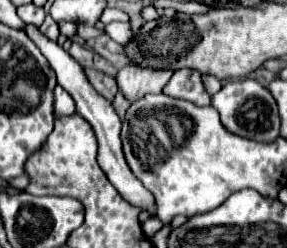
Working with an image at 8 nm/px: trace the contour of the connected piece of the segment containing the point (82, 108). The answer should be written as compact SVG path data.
M26 23L26 25L24 25L24 33L36 43L38 49L42 49L44 57L48 59L50 67L52 67L54 73L56 73L58 85L62 85L62 87L72 95L72 99L74 99L74 103L76 103L76 111L92 125L92 129L94 129L94 133L96 133L96 139L98 139L98 165L102 167L102 171L106 173L106 177L110 179L110 183L118 189L118 193L120 193L130 205L134 205L134 207L138 207L138 209L150 213L150 217L156 217L156 201L154 201L154 195L142 185L142 181L138 181L138 179L134 177L134 173L130 171L130 167L128 167L128 163L126 163L126 159L124 159L122 141L120 141L120 117L118 117L116 111L112 109L112 103L110 103L108 99L104 99L104 97L92 87L92 83L88 81L84 69L80 67L80 63L78 63L72 55L68 55L56 41L48 39L48 37L40 31L40 27Z

